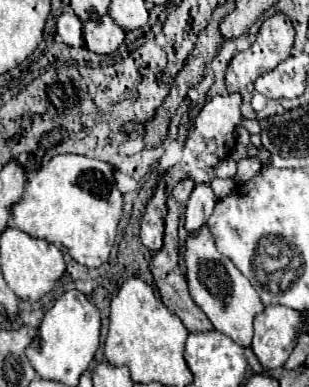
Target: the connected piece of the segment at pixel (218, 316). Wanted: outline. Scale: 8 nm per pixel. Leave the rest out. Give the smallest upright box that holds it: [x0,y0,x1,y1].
[183,223,263,347]

